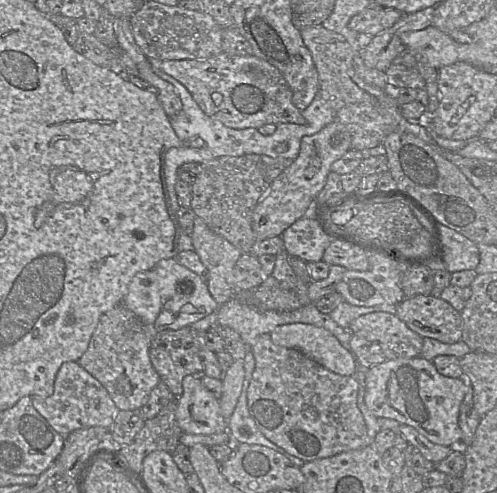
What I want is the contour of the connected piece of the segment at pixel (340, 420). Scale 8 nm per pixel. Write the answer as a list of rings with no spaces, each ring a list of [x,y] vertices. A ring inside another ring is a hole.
[[[268,333],[257,337],[250,347],[255,367],[247,392],[247,407],[262,434],[304,462],[326,458],[368,445],[367,427],[357,405],[358,382],[354,375],[334,373],[297,349],[274,344]]]

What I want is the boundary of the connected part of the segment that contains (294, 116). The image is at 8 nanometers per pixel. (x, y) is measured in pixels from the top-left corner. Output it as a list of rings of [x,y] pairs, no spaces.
[[[224,52],[207,59],[166,60],[160,69],[175,78],[213,120],[233,129],[260,128],[266,124],[306,124],[292,101],[292,91],[282,73],[254,55],[237,56]]]

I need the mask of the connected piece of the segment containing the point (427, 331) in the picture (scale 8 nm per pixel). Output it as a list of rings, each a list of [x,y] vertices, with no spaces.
[[[430,294],[405,298],[397,305],[396,315],[422,338],[447,344],[461,340],[461,314],[439,296]]]

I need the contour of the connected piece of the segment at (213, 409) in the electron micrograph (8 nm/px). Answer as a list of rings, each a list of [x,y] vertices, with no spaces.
[[[186,375],[182,381],[183,392],[177,398],[176,420],[183,433],[214,434],[227,430],[219,400],[202,383],[199,375]]]

